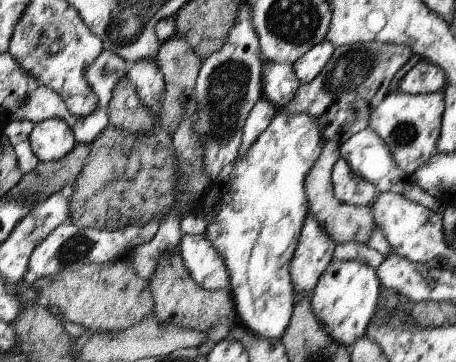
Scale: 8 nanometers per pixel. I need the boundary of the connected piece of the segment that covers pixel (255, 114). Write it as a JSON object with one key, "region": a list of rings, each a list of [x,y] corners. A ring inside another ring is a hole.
{"region":[[[262,99],[252,110],[245,123],[244,135],[242,137],[240,155],[238,159],[244,156],[248,149],[256,142],[256,139],[272,124],[278,109],[266,99]]]}

